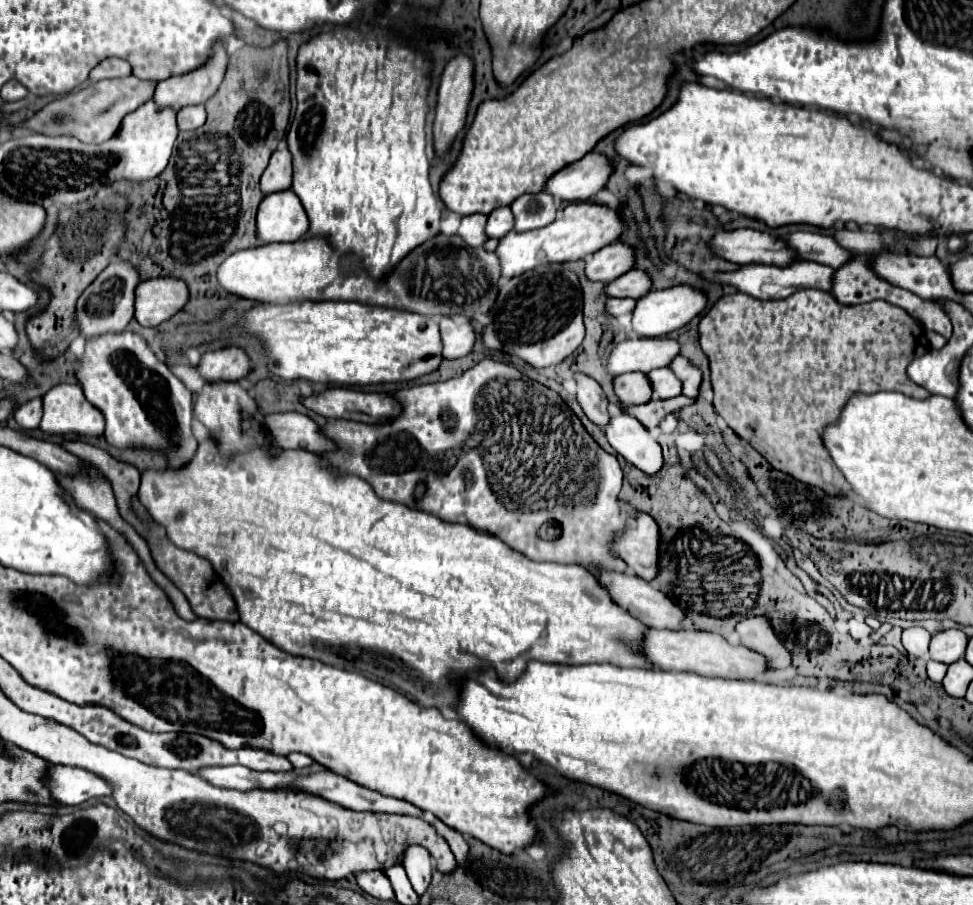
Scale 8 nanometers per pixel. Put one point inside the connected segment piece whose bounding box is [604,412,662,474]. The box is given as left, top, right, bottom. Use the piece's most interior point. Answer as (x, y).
(626, 435)

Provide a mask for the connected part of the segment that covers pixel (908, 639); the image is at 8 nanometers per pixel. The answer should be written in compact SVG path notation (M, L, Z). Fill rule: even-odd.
M914 626L902 632L902 644L910 656L922 656L928 650L928 642L930 642L930 634L924 628Z

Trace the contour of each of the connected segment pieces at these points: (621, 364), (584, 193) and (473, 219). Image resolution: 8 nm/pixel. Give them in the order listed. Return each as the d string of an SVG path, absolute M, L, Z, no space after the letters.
M636 338L618 342L608 360L606 372L620 376L626 372L648 372L664 368L678 354L678 342L668 338Z
M590 152L548 178L544 192L558 196L564 202L584 202L604 188L610 172L612 168L608 160L600 154Z
M470 214L462 218L462 224L458 228L458 236L468 244L468 246L482 246L488 236L484 234L486 226L486 216L484 214Z

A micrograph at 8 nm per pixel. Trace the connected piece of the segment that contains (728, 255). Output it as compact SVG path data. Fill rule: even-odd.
M752 228L720 230L710 238L716 256L736 264L790 264L796 256L776 236Z

